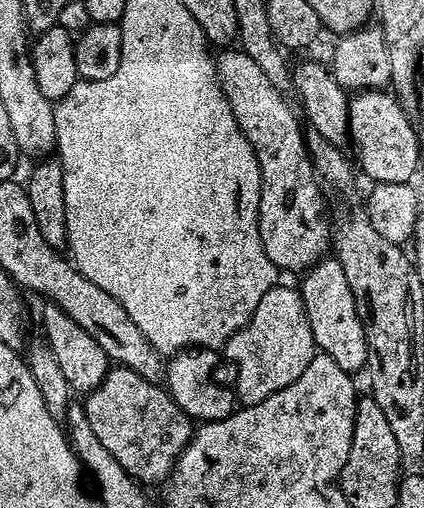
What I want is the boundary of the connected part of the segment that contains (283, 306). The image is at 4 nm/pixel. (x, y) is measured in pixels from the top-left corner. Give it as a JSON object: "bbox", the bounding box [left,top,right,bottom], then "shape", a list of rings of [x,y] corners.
{"bbox":[222,283,317,406],"shape":[[[277,283],[265,291],[261,303],[257,303],[257,311],[253,311],[251,318],[222,346],[222,356],[224,353],[235,364],[233,392],[240,406],[256,405],[289,387],[289,383],[309,367],[317,352],[303,297],[298,288],[290,289],[283,284]]]}

